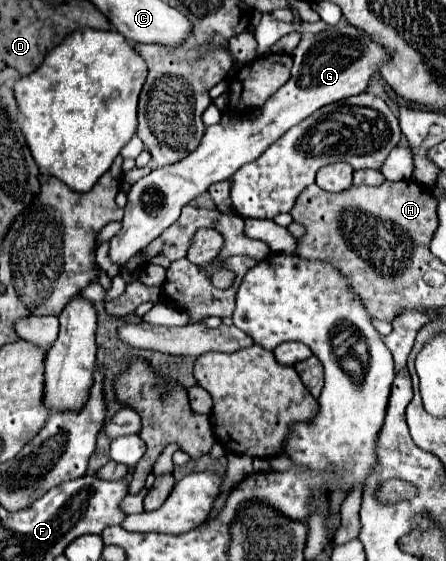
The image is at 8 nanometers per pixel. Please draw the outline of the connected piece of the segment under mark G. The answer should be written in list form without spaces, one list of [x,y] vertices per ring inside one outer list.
[[[345,25],[343,29],[329,27],[323,33],[305,33],[297,49],[293,51],[293,69],[291,79],[269,97],[269,101],[259,109],[257,119],[249,119],[247,115],[233,115],[225,111],[217,125],[207,127],[199,147],[179,163],[153,169],[147,177],[139,179],[129,195],[125,205],[125,219],[121,231],[111,239],[109,257],[117,265],[125,265],[135,253],[145,249],[157,235],[161,235],[171,223],[179,219],[181,209],[203,195],[213,183],[229,179],[237,167],[259,159],[265,149],[275,143],[289,127],[307,119],[313,111],[347,99],[351,95],[359,95],[365,91],[371,75],[389,59],[387,51],[371,41],[361,29]]]

